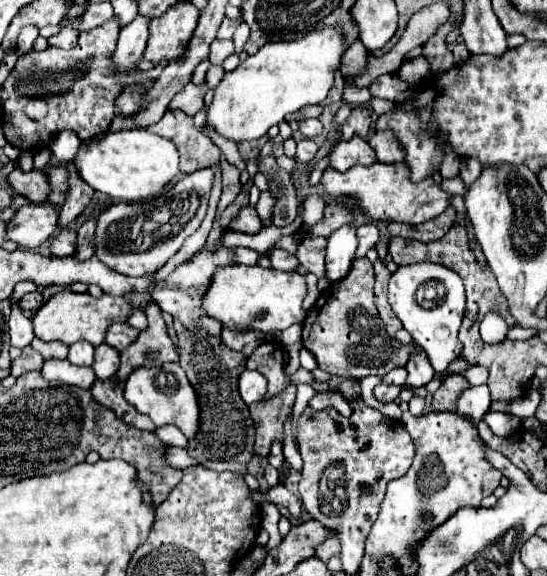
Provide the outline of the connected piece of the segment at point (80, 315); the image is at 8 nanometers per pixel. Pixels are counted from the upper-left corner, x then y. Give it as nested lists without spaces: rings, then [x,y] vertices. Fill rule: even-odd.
[[[64,289],[50,297],[32,317],[34,333],[42,341],[60,341],[64,345],[72,345],[76,341],[90,341],[94,347],[98,347],[104,341],[106,329],[112,323],[124,323],[128,315],[132,313],[132,305],[124,297],[112,297],[102,295],[100,299],[94,299],[88,293],[74,293],[70,289]]]

